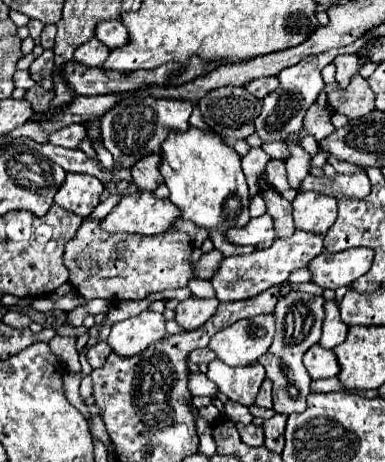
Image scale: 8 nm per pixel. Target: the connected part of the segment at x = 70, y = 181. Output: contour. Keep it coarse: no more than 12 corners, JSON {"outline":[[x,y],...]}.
{"outline":[[66,174],[54,202],[82,218],[98,206],[104,184]]}

